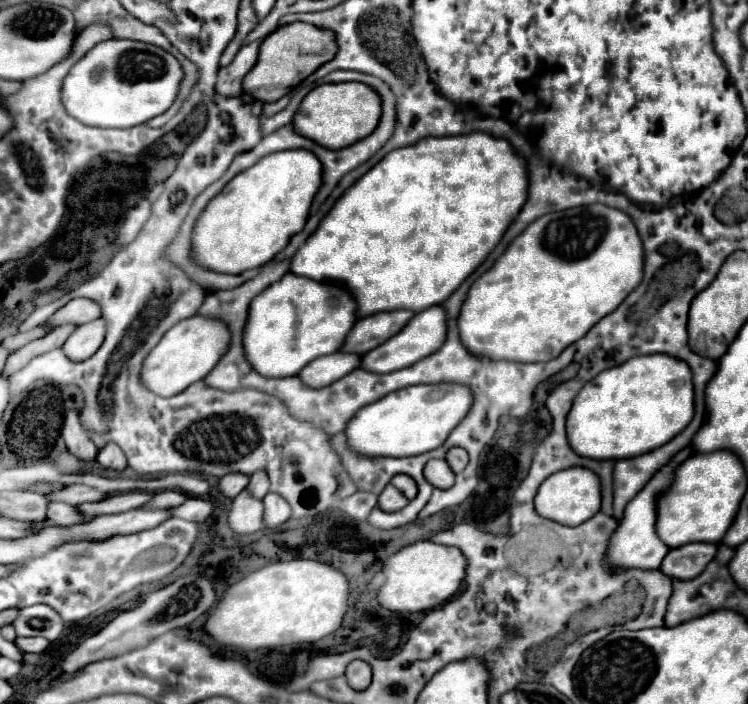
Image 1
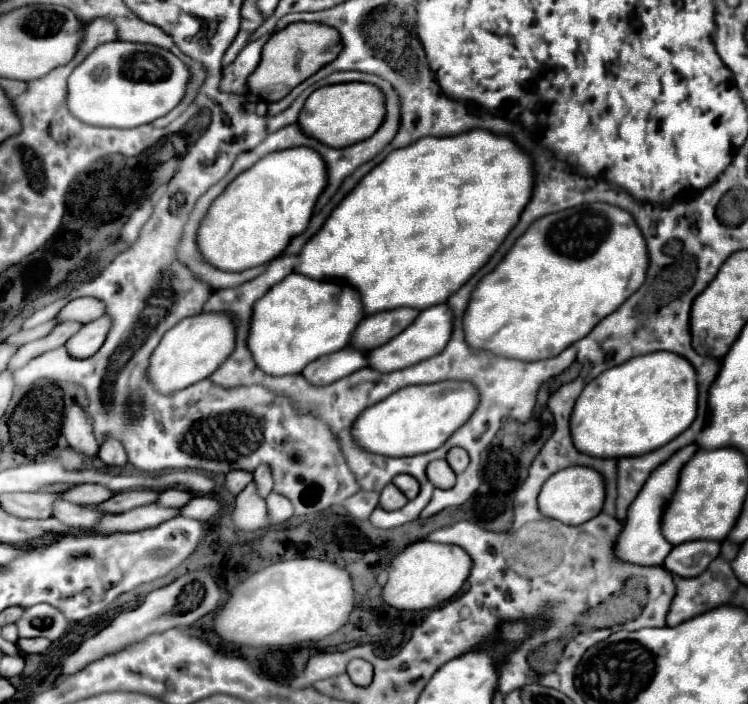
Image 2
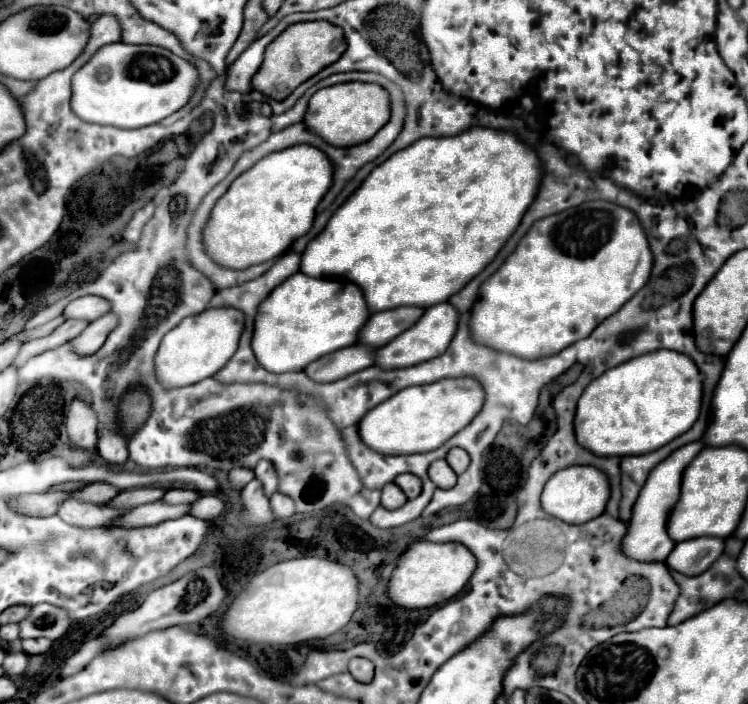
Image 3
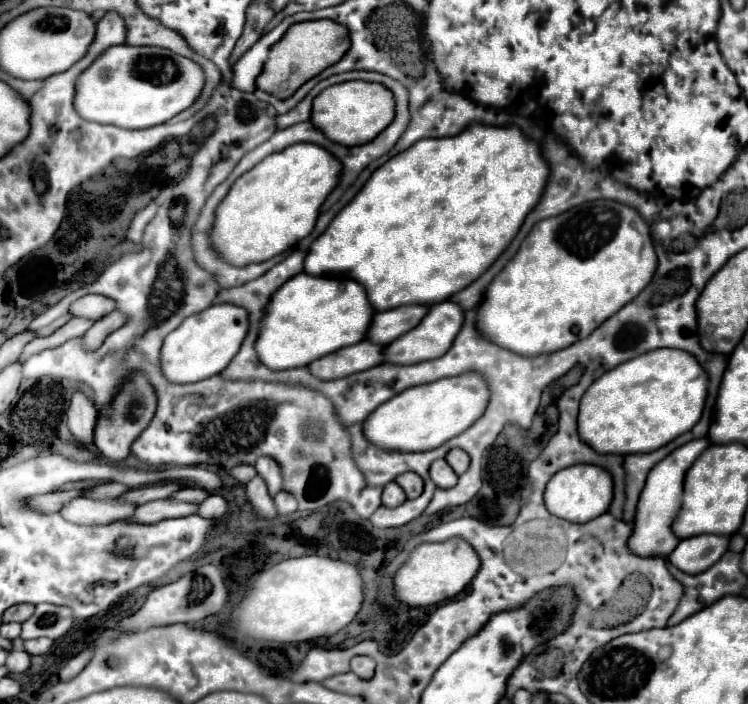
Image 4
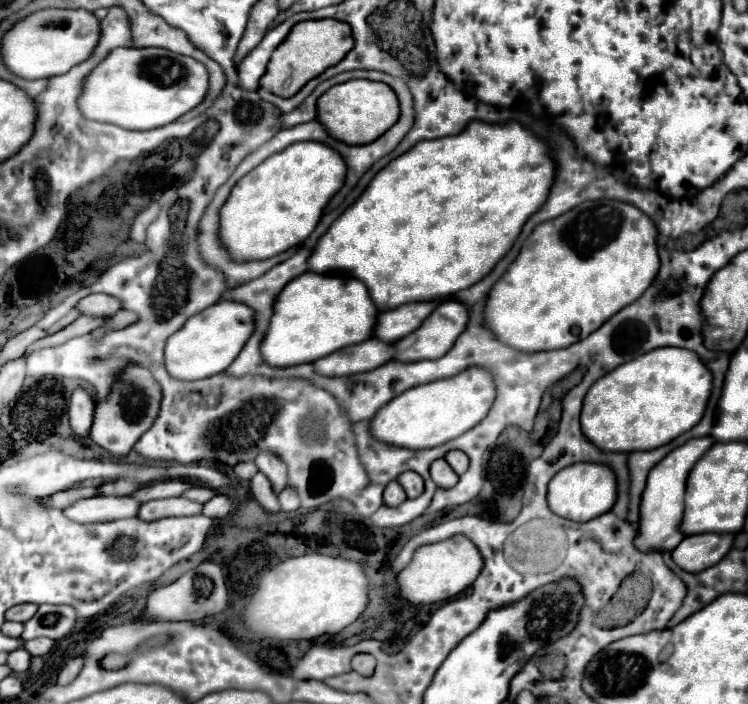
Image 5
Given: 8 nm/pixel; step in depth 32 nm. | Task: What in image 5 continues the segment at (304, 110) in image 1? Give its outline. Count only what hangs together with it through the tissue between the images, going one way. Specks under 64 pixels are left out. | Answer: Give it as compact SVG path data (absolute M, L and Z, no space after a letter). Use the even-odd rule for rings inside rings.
M350 80L340 86L332 86L318 100L318 120L328 132L346 144L368 144L380 138L400 118L400 104L396 92L384 82Z

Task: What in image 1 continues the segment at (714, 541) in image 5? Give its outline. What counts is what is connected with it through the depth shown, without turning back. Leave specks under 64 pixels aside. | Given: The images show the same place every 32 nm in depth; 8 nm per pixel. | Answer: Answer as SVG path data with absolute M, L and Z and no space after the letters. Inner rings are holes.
M710 542L684 544L668 552L660 570L672 578L690 580L696 578L708 566L708 562L714 560L716 552L718 552L718 544L710 544Z

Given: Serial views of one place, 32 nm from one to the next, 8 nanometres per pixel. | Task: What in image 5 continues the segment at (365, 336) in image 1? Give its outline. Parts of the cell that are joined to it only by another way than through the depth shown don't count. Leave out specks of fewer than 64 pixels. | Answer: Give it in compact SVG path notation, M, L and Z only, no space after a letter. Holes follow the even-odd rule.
M450 298L432 300L432 302L404 304L400 308L394 308L394 310L388 310L388 312L380 312L378 324L374 328L374 338L396 342L396 340L412 334L432 314L432 310L436 306L440 306L440 302L446 302L446 300L450 300Z

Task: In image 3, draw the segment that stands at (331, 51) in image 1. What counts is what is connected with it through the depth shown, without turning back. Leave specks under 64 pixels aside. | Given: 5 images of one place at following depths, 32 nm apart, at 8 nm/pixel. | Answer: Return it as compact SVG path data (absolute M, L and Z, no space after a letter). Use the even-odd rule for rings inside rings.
M316 20L316 22L298 22L288 26L268 48L266 48L266 58L254 76L252 86L274 100L284 100L288 98L294 88L298 88L302 82L318 74L322 68L334 64L342 52L346 50L346 38L340 26L334 26L326 20Z

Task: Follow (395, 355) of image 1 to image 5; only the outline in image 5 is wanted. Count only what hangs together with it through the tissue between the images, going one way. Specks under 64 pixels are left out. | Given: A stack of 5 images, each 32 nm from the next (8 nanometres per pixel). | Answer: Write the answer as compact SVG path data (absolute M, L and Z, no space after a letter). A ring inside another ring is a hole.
M448 300L440 304L430 320L396 342L396 360L432 360L444 356L466 330L466 324L468 308L464 302Z

